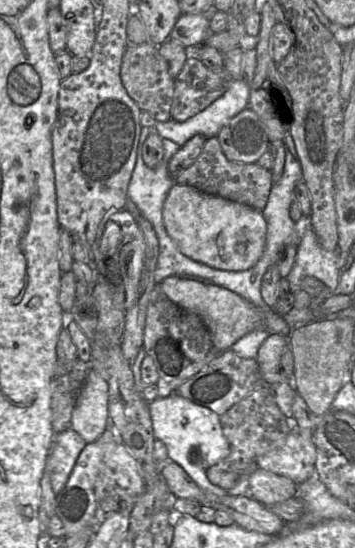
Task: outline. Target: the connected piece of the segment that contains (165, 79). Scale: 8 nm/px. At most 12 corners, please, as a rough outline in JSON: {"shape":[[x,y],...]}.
{"shape":[[151,42],[128,45],[121,82],[140,110],[171,119],[174,79]]}

